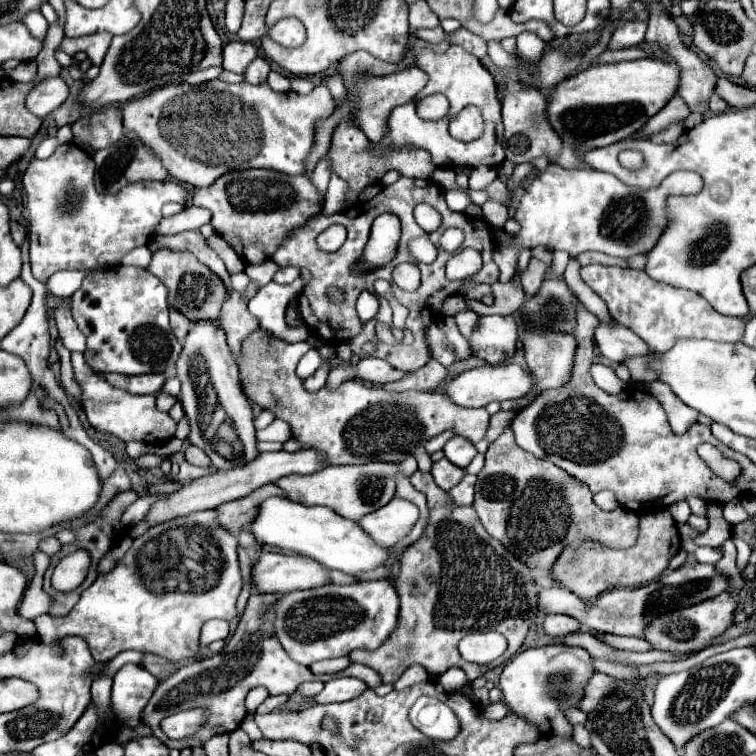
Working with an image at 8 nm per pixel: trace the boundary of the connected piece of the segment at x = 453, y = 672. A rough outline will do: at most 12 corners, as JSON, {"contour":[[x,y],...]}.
{"contour":[[459,667],[439,675],[439,683],[447,693],[459,691],[467,681]]}

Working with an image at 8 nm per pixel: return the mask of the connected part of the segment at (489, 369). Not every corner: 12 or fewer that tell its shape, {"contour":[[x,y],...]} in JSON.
{"contour":[[485,365],[447,381],[461,407],[519,399],[533,377],[519,365]]}

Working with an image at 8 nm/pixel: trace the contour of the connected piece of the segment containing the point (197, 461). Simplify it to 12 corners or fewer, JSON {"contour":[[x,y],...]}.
{"contour":[[189,445],[185,461],[199,467],[211,465],[205,451]]}

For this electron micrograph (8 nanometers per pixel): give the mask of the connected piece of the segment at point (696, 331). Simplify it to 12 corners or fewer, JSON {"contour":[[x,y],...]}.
{"contour":[[581,267],[653,353],[679,337],[739,343],[743,317],[645,271]]}

